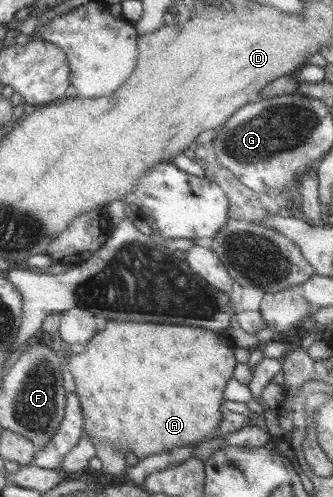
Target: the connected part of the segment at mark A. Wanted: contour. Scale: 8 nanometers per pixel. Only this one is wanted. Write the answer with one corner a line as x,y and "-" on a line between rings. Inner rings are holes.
106,319
105,327
102,330
95,331
91,340
85,345
85,352
64,354
64,367
71,373
73,383
75,383
74,394
77,396
80,408
83,413
82,430
84,435
88,436
91,443
95,447
95,456
101,462
101,472
112,474
113,476
121,476
126,473
127,464
125,462
124,453
132,451
137,460
151,455
153,453
161,453
167,449
185,446
188,443
202,440
210,436
221,421
221,404
224,402
223,394
225,385
232,378
234,372
235,357
233,358
233,348
227,344
227,340
223,340
219,336
219,332
213,332
205,328
187,325
176,325
167,323
151,323
151,322
123,322
119,320

